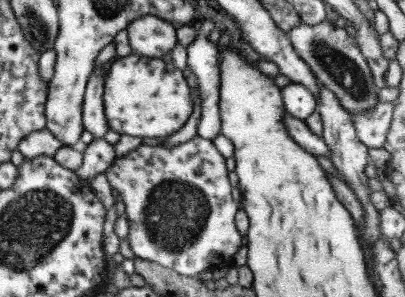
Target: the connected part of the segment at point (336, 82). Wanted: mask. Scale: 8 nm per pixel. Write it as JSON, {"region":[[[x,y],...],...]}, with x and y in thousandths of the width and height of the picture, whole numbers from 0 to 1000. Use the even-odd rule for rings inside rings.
{"region":[[[805,64],[775,84],[743,77],[738,67],[706,108],[706,118],[723,168],[758,215],[780,269],[830,323],[844,364],[862,384],[911,370],[936,347],[933,296],[921,283],[914,229],[879,152],[877,131],[857,118],[852,98],[827,91]]]}

